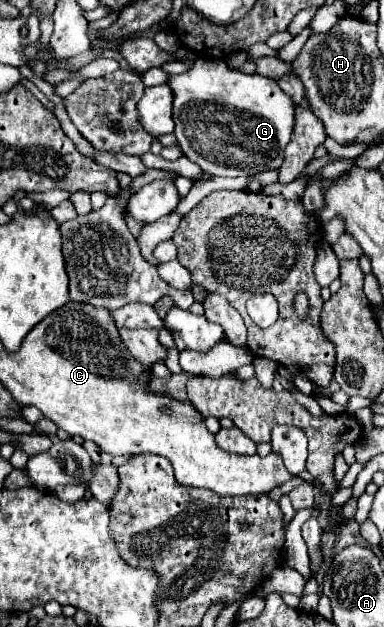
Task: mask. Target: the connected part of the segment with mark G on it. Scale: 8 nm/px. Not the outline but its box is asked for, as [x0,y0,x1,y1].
[167,57,295,177]

